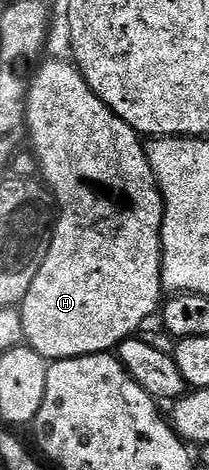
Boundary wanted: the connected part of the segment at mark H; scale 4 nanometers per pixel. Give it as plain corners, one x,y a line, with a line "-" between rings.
42,60
38,65
33,80
29,83
29,94
25,100
25,128
27,130
28,144
33,144
31,150
36,164
39,166
40,176
44,184
48,185
54,198
59,216
53,226
53,232
49,239
49,250
39,267
39,275
35,275
35,283
27,291
27,295
21,300
19,306
23,319
23,331
25,332
24,344
31,346
39,355
45,357
46,362
62,361
68,357
86,357
92,353
107,353
116,350
123,341
129,340
138,332
137,328
156,314
163,305
163,286
161,283
161,268
163,267
163,251
161,250
161,228
165,218
165,200
161,194
161,188
157,185
157,177
153,174
151,163
145,154
145,145
141,134
136,133
115,111
111,111
91,91
86,83
85,76
77,68
73,61

